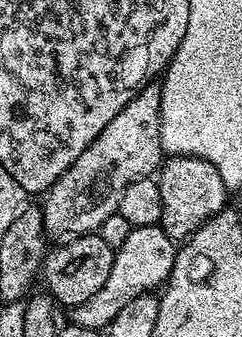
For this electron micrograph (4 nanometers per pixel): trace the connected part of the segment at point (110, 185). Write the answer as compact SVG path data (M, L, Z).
M147 83L143 86L133 100L120 110L116 119L76 158L71 168L64 172L64 176L50 186L44 200L46 202L42 204L44 229L49 235L56 234L59 238L64 238L95 233L109 216L117 213L119 202L129 186L137 179L151 177L161 167L164 160L160 138L161 100L162 89L157 83Z

